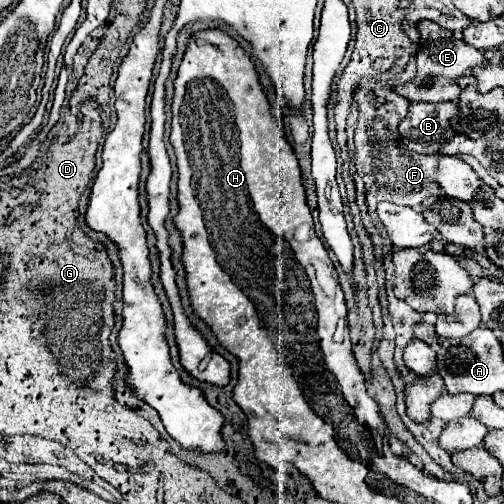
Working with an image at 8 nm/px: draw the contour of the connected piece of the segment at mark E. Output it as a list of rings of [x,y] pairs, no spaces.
[[[422,20],[420,26],[420,48],[418,48],[418,74],[414,82],[396,86],[394,90],[410,102],[458,102],[462,88],[458,86],[460,76],[468,76],[476,64],[484,64],[484,52],[464,44],[460,36],[440,28],[436,22]]]

